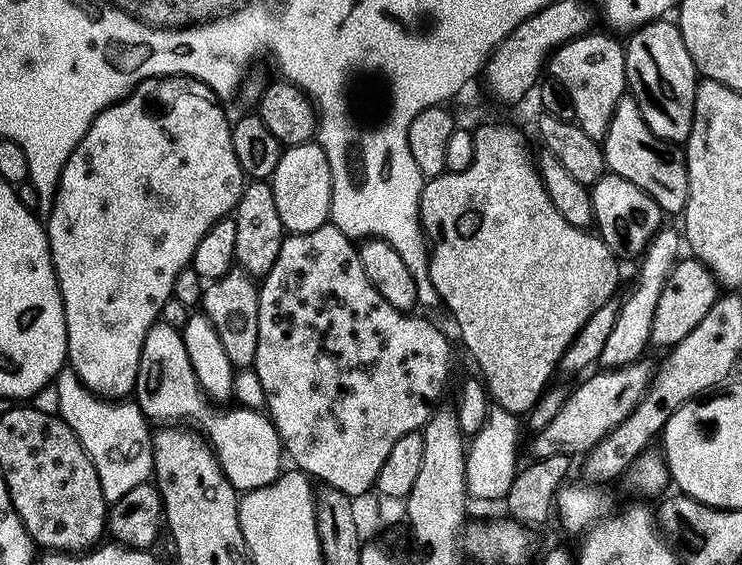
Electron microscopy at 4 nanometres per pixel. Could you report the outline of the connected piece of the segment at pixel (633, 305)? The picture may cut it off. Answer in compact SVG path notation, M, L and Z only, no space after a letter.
M664 226L649 242L648 249L642 253L642 259L639 261L639 263L641 262L640 273L636 276L636 285L633 286L632 293L628 297L624 296L621 299L614 330L611 331L610 338L607 338L606 346L603 347L599 358L599 363L605 369L623 368L626 364L635 364L645 355L644 347L649 347L652 338L654 310L658 310L658 298L662 294L668 276L682 256L680 244L682 248L681 233L677 229L675 232L674 229Z

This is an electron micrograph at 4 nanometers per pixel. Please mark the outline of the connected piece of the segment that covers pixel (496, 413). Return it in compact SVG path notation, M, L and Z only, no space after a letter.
M495 404L488 410L488 418L469 441L464 459L464 480L471 499L503 501L518 473L516 446L520 436L519 417Z

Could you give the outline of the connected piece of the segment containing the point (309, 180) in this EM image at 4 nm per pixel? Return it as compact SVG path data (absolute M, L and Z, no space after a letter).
M309 142L285 147L270 183L285 233L318 230L329 223L332 215L332 175L330 162L319 143Z

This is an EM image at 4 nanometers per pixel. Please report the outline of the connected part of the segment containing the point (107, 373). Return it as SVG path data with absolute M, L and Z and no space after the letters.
M140 90L133 91L123 100L96 115L90 130L86 130L82 142L78 142L74 154L70 154L66 166L62 169L62 178L59 186L56 187L56 201L52 207L52 213L46 217L48 245L52 251L52 265L64 299L64 317L68 335L67 363L71 371L76 373L76 377L97 398L107 398L115 402L121 398L131 397L135 393L138 362L142 358L142 342L150 326L160 319L160 311L166 301L172 299L174 282L180 271L191 265L194 250L198 250L198 242L202 242L206 230L210 230L214 222L225 219L236 209L236 203L244 189L246 175L239 166L231 142L233 125L224 117L223 110L215 104L217 101L207 95L204 96L199 96L196 92L184 92L181 96L173 98L172 105L161 116L155 116L144 105L144 96Z

